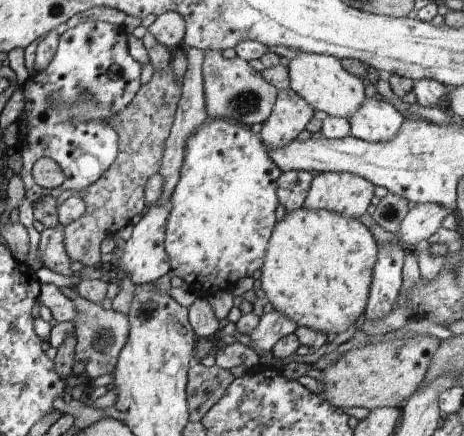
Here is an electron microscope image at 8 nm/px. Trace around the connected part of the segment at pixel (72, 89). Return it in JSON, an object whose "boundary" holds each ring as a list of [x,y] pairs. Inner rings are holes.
{"boundary":[[[89,20],[74,28],[69,28],[59,37],[59,45],[52,62],[44,71],[33,73],[23,90],[26,106],[16,123],[19,126],[19,149],[22,156],[20,177],[25,186],[25,199],[32,205],[47,196],[58,198],[64,191],[80,194],[93,185],[116,160],[119,151],[119,138],[111,127],[102,119],[112,118],[124,107],[127,107],[141,89],[140,76],[142,67],[129,53],[129,42],[124,25],[118,26],[109,22]],[[42,157],[52,159],[61,166],[64,172],[63,185],[55,189],[39,187],[33,179],[31,170]]]}

